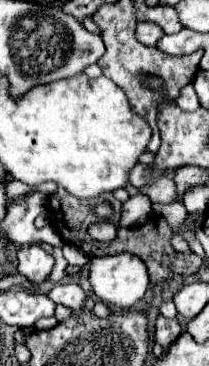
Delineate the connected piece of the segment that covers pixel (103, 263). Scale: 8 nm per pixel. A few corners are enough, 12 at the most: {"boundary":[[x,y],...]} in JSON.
{"boundary":[[137,255],[91,259],[103,303],[129,309],[147,291]]}

